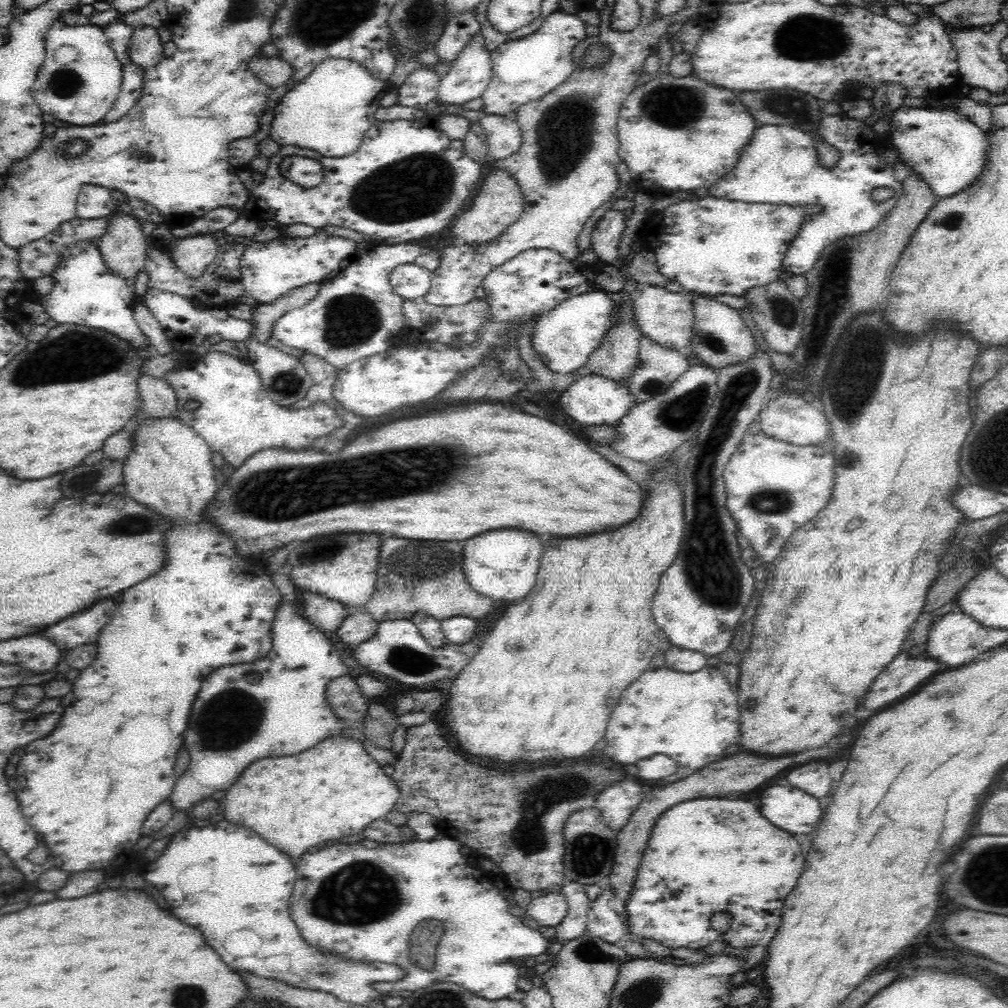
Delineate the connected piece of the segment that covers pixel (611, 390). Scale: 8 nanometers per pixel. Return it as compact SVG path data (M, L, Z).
M596 374L574 381L560 396L560 406L566 412L567 418L570 418L570 422L578 422L584 426L610 425L616 427L618 420L637 403L626 385Z

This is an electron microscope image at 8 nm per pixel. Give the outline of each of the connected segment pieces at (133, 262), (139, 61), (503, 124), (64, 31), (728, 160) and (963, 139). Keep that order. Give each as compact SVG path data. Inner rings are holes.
M114 213L108 228L98 242L99 251L108 271L122 280L136 278L147 257L147 236L130 215Z
M135 28L129 44L130 60L139 68L154 68L165 56L156 28Z
M481 114L478 122L485 133L490 160L502 160L520 150L522 132L514 120L496 114Z
M58 19L46 32L44 46L44 49L46 49L44 62L41 64L40 70L38 70L38 76L31 90L34 100L42 108L42 112L53 114L58 120L68 122L69 125L76 127L95 125L96 122L102 121L117 99L123 79L121 63L112 47L108 44L108 37L102 31L102 27L98 25L66 25L62 19ZM60 46L76 48L78 50L76 59L67 64L58 63L54 59L54 52Z
M670 73L653 75L653 79L637 86L618 110L618 155L634 178L660 184L666 190L696 190L710 188L714 182L732 172L744 146L754 136L752 118L746 106L730 90L716 88L692 75L676 78Z
M929 104L925 107L902 105L897 111L887 116L891 120L891 129L887 139L883 142L897 149L899 154L897 160L910 165L910 172L920 175L937 197L946 198L946 196L954 196L956 192L966 190L982 174L984 164L988 162L986 159L988 156L988 139L986 139L984 131L958 110L953 108L937 109L934 105L929 109Z

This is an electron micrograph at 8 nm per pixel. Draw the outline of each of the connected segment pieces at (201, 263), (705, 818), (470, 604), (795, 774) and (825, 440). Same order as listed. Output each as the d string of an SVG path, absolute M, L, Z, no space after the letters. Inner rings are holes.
M210 234L174 238L169 244L170 259L184 275L190 278L199 277L217 256L217 237L218 235Z
M704 798L704 800L688 800L684 804L676 804L672 810L666 812L666 816L662 815L653 828L651 838L648 841L648 847L644 850L634 888L625 902L627 928L629 936L637 940L648 939L656 941L665 947L674 948L692 948L692 950L705 950L715 942L722 942L724 946L731 943L732 948L746 948L754 946L767 947L770 940L774 938L774 932L778 930L778 924L782 924L780 914L782 914L782 904L784 898L792 892L792 888L798 882L798 876L804 870L804 856L800 852L800 846L796 842L796 838L790 832L784 832L780 828L776 828L774 824L770 824L756 806L752 806L750 802L744 800L728 800L728 798ZM712 912L728 912L732 914L732 928L722 935L710 928L710 916Z
M404 538L384 540L376 574L376 590L363 610L379 623L393 618L410 618L418 611L437 618L438 621L451 616L467 616L478 620L492 610L492 604L495 602L493 598L478 594L468 584L462 568L462 546L456 542L428 542Z
M812 762L802 768L796 768L788 774L788 782L796 788L802 788L814 798L824 798L830 792L832 778L828 774L828 766L822 762Z
M772 396L759 412L757 420L760 430L764 430L768 436L794 446L824 446L831 442L830 423L824 412L820 412L820 406L810 406L808 402L804 402L804 396Z

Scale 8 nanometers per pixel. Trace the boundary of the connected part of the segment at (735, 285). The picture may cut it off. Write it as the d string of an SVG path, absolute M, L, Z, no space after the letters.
M706 196L706 198L694 198L694 200L690 200L690 202L674 204L674 206L666 208L664 212L650 216L648 222L646 222L646 226L650 228L650 234L648 234L646 226L643 226L644 234L640 234L640 238L644 241L644 246L654 253L658 271L666 277L666 280L678 282L678 284L682 286L683 292L691 292L691 294L698 293L702 296L729 294L735 297L741 297L742 293L745 293L749 288L770 284L784 277L781 266L786 249L790 246L791 240L794 240L794 236L798 234L800 225L808 219L815 220L816 214L820 209L821 206L817 204L808 204L808 206L793 206L792 204L744 204L744 202L732 202L732 200L720 200L720 198Z

